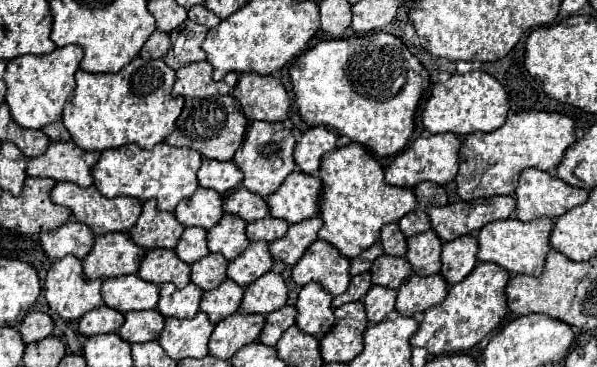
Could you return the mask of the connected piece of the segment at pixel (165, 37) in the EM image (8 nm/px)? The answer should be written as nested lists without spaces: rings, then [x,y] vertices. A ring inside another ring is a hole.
[[[155,30],[155,32],[149,36],[149,40],[145,42],[145,46],[143,46],[143,50],[141,50],[139,56],[145,58],[145,60],[151,60],[151,58],[163,58],[163,56],[169,52],[169,48],[171,48],[169,34]]]

